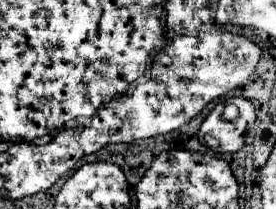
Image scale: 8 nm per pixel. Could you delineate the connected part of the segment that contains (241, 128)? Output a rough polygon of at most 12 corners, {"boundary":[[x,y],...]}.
{"boundary":[[243,97],[227,99],[239,107],[237,121],[221,121],[219,103],[197,137],[219,153],[237,153],[255,123],[255,107]]}

